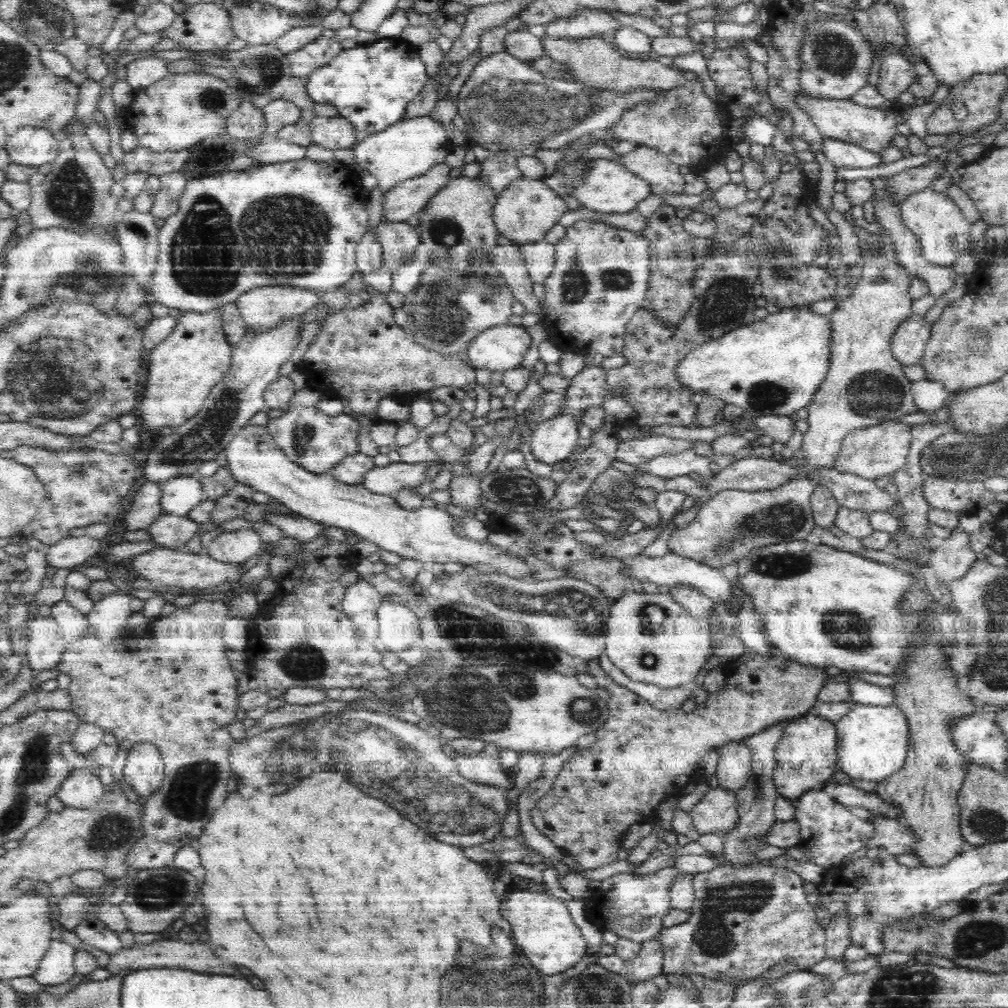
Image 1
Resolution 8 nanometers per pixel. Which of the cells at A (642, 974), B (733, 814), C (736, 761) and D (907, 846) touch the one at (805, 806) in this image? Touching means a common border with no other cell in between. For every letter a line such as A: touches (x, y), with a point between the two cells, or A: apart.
A: apart
B: apart
C: apart
D: touches (874, 835)

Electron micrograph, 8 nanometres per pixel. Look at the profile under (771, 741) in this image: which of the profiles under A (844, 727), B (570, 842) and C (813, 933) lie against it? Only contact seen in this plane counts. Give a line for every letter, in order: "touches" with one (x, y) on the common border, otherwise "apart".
A: apart
B: touches (769, 726)
C: touches (745, 865)

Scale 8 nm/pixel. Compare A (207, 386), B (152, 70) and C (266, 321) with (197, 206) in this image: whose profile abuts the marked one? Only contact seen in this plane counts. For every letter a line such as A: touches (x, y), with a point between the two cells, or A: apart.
A: touches (202, 313)
B: apart
C: touches (276, 286)

